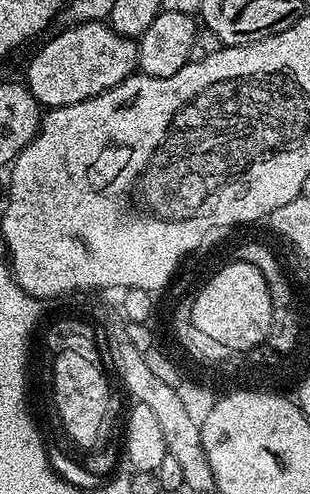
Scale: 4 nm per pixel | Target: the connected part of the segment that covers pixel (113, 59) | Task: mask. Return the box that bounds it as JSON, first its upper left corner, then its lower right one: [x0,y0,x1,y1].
[26,21,137,109]

